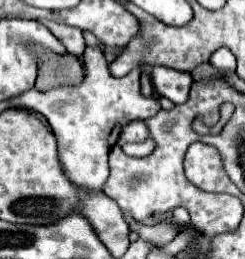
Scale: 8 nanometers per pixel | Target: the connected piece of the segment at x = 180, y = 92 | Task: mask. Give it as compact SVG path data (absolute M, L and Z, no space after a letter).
M153 67L151 83L161 97L171 99L175 105L185 103L191 89L191 75L167 67Z

